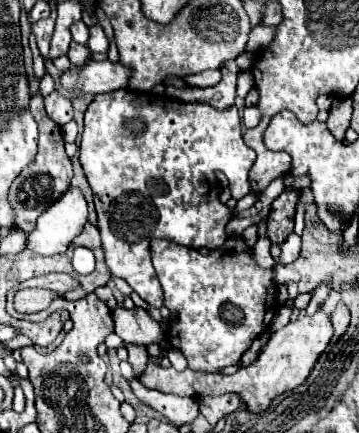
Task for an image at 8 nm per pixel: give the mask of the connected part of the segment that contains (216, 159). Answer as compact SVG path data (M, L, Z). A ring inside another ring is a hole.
M116 90L96 96L84 116L84 134L80 142L80 164L86 180L94 192L94 204L98 212L98 230L102 234L102 248L106 254L106 266L112 276L118 276L130 284L130 288L150 306L162 308L162 286L156 278L150 262L148 244L152 238L172 240L186 244L188 248L220 248L226 242L226 224L232 210L218 200L220 186L214 172L224 172L232 198L240 200L250 192L248 174L256 160L252 148L248 148L240 134L240 116L236 106L216 110L210 104L184 104L168 96L154 96L148 92ZM128 120L142 120L144 130L132 132L126 128Z

